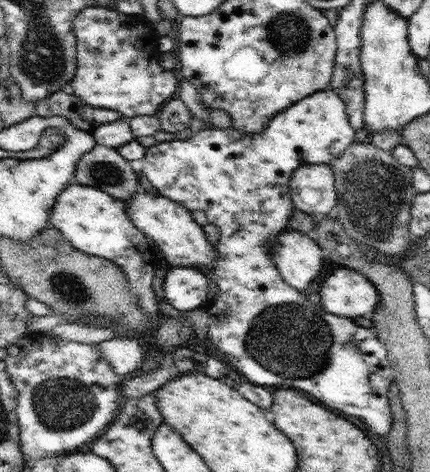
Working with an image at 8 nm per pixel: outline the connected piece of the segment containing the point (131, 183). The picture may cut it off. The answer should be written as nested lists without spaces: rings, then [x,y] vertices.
[[[97,144],[79,160],[74,179],[123,200],[131,199],[140,186],[129,160],[117,150]]]

